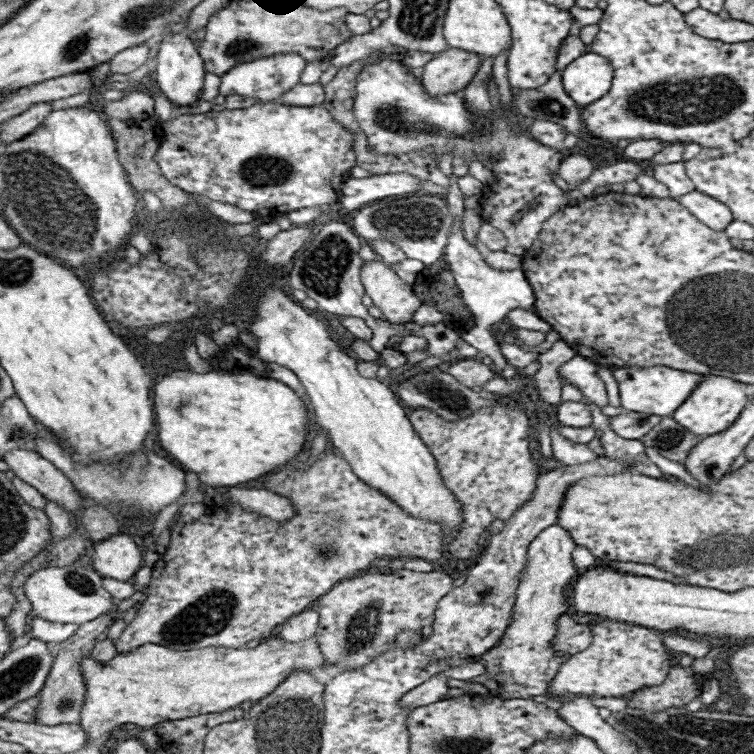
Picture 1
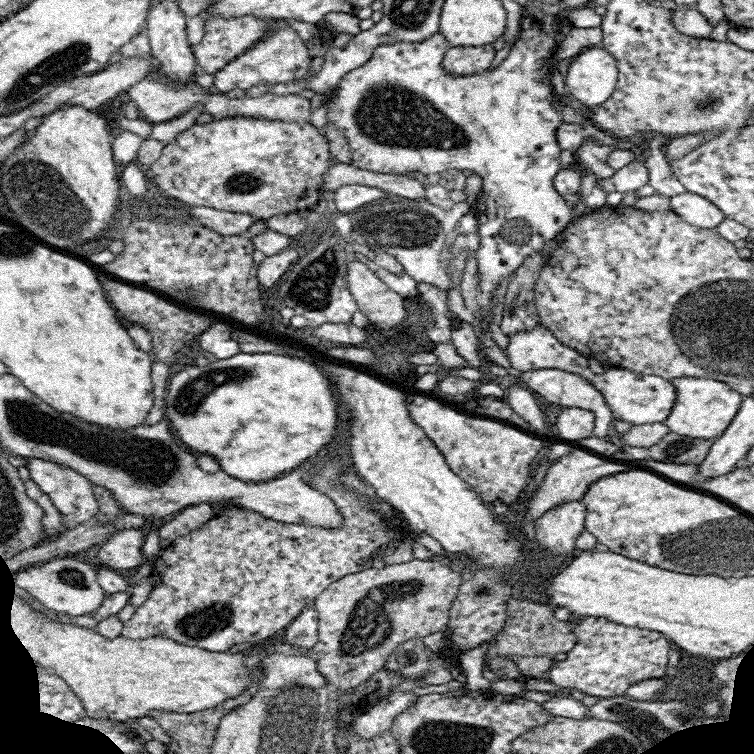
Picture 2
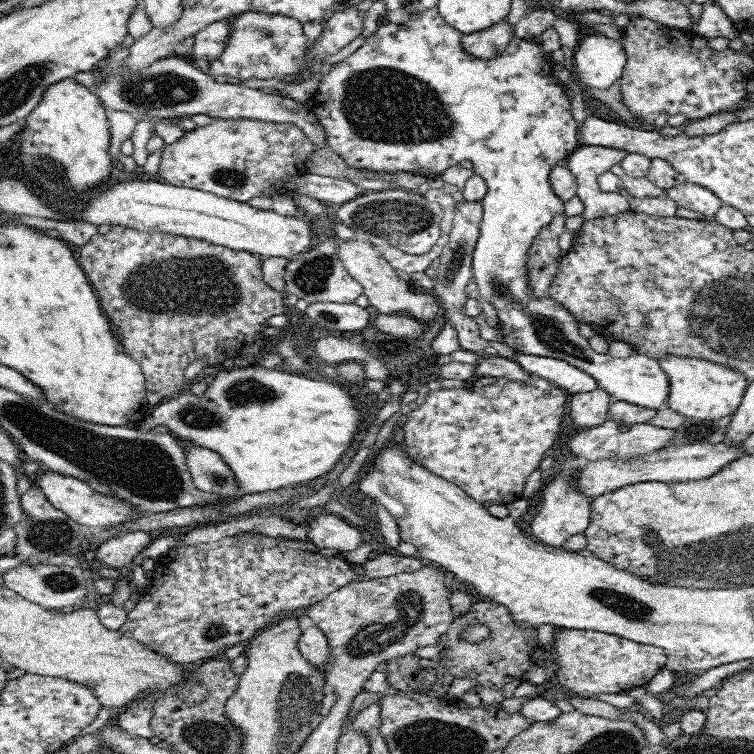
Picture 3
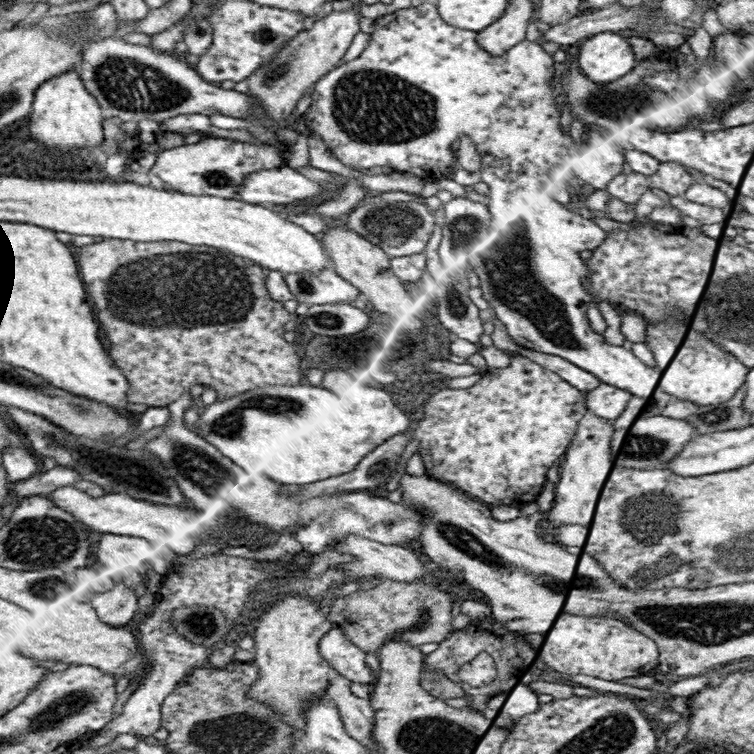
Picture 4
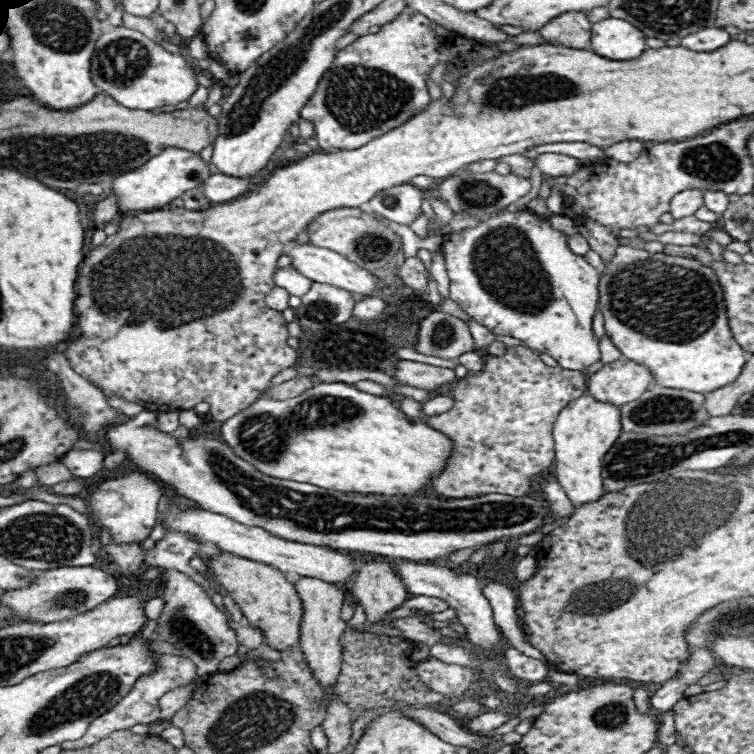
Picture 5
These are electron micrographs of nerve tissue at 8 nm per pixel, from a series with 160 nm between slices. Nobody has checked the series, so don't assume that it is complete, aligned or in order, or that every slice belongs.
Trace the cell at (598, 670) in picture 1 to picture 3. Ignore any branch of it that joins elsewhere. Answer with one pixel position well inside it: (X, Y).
(590, 663)

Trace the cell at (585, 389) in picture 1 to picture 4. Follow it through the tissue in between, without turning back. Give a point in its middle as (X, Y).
(583, 381)

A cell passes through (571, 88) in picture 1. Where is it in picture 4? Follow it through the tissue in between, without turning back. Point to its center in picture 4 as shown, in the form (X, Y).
(604, 57)

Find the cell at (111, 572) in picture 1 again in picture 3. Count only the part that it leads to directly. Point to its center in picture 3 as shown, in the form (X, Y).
(117, 551)

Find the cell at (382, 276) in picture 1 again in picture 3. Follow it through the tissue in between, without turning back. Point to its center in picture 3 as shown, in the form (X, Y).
(386, 292)

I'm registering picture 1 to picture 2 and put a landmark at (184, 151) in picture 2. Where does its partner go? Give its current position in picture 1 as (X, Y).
(187, 144)

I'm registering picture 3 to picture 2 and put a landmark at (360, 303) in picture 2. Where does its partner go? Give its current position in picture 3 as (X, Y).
(365, 290)

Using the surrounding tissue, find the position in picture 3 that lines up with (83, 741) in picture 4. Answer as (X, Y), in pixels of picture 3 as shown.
(77, 743)

